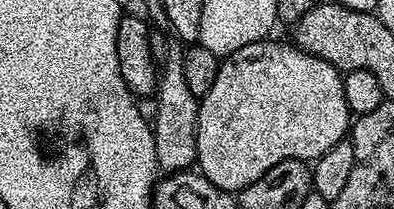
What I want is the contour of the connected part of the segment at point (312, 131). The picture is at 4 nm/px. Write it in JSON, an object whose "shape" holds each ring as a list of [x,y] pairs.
{"shape":[[[264,40],[245,44],[245,48],[226,55],[220,61],[217,80],[213,80],[213,88],[209,88],[207,95],[200,101],[199,123],[197,124],[197,166],[203,177],[208,178],[219,190],[228,192],[243,190],[249,184],[253,184],[253,180],[257,180],[257,176],[265,176],[265,172],[269,172],[269,168],[273,168],[273,164],[281,164],[281,160],[289,160],[290,158],[317,159],[325,152],[329,152],[329,148],[333,148],[333,144],[344,141],[345,135],[348,133],[349,111],[343,91],[343,74],[341,71],[333,64],[300,50],[294,44],[286,46],[283,42],[271,41]]]}

